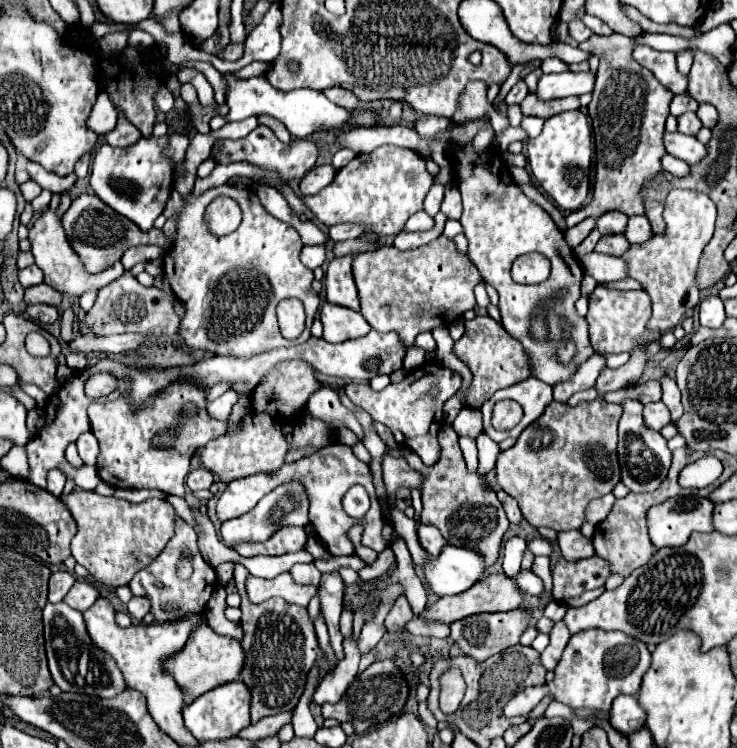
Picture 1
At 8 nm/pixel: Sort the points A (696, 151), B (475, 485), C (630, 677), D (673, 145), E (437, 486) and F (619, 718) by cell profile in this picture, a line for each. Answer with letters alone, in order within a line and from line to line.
A D
B E
C
F

